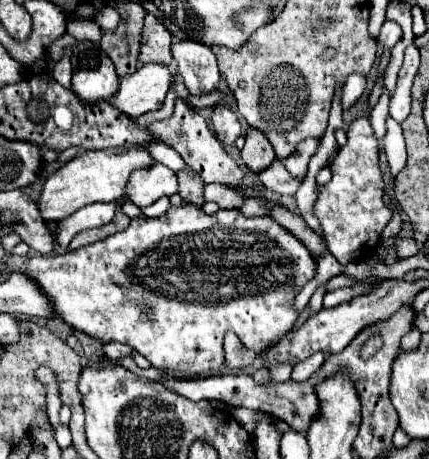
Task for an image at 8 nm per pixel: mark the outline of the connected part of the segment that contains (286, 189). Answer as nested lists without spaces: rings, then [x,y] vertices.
[[[278,158],[268,168],[258,172],[258,178],[260,178],[264,188],[268,188],[272,192],[278,192],[282,196],[294,196],[294,192],[302,184],[300,180],[296,180],[288,174],[288,170],[284,168],[284,164]]]

